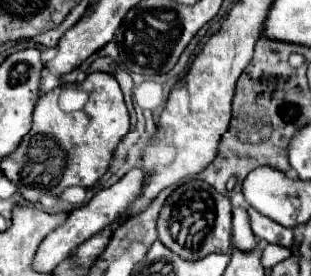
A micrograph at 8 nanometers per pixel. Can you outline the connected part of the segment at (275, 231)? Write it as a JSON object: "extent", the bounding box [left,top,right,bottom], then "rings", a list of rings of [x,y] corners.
{"extent":[248,208,294,248],"rings":[[[248,208],[248,216],[250,216],[250,228],[252,228],[254,236],[258,236],[260,240],[266,240],[270,244],[278,244],[284,248],[290,248],[294,244],[290,228],[278,226],[278,222],[262,216],[254,208]]]}

